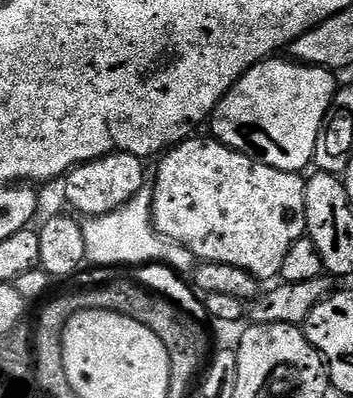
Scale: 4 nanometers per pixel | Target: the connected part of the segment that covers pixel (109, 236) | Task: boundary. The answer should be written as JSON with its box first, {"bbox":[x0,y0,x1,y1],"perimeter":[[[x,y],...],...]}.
{"bbox":[82,187,197,274],"perimeter":[[[145,187],[125,207],[109,211],[109,215],[89,217],[82,222],[86,260],[95,265],[147,265],[150,261],[160,261],[171,269],[180,269],[190,274],[196,268],[197,259],[188,249],[176,241],[169,241],[155,230],[151,218],[151,189]]]}

